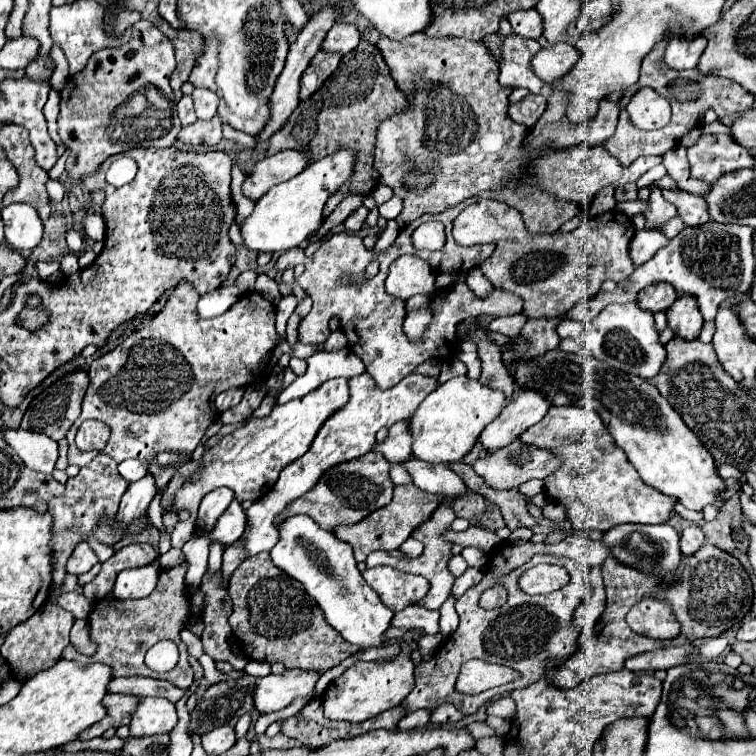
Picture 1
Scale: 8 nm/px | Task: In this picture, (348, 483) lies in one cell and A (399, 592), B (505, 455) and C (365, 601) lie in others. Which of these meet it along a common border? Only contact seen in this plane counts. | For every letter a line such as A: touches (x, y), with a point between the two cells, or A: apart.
A: apart
B: apart
C: touches (310, 518)

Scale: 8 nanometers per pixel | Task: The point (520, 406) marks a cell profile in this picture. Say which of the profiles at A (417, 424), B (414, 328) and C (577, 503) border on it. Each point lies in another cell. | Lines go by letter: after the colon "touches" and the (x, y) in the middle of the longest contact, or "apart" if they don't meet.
A: touches (492, 419)
B: apart
C: touches (537, 422)

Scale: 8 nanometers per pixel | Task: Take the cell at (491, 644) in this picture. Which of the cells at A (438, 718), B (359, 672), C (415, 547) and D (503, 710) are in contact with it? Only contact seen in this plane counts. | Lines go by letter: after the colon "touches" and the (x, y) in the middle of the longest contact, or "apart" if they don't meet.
A: touches (452, 704)
B: touches (412, 687)
C: apart
D: touches (497, 697)

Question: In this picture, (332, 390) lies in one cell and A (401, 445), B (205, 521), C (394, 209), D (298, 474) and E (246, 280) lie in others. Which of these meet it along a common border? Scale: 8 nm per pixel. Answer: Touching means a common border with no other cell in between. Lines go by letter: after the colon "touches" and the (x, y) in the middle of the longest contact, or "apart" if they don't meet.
A: apart
B: touches (212, 491)
C: apart
D: touches (310, 445)
E: apart

